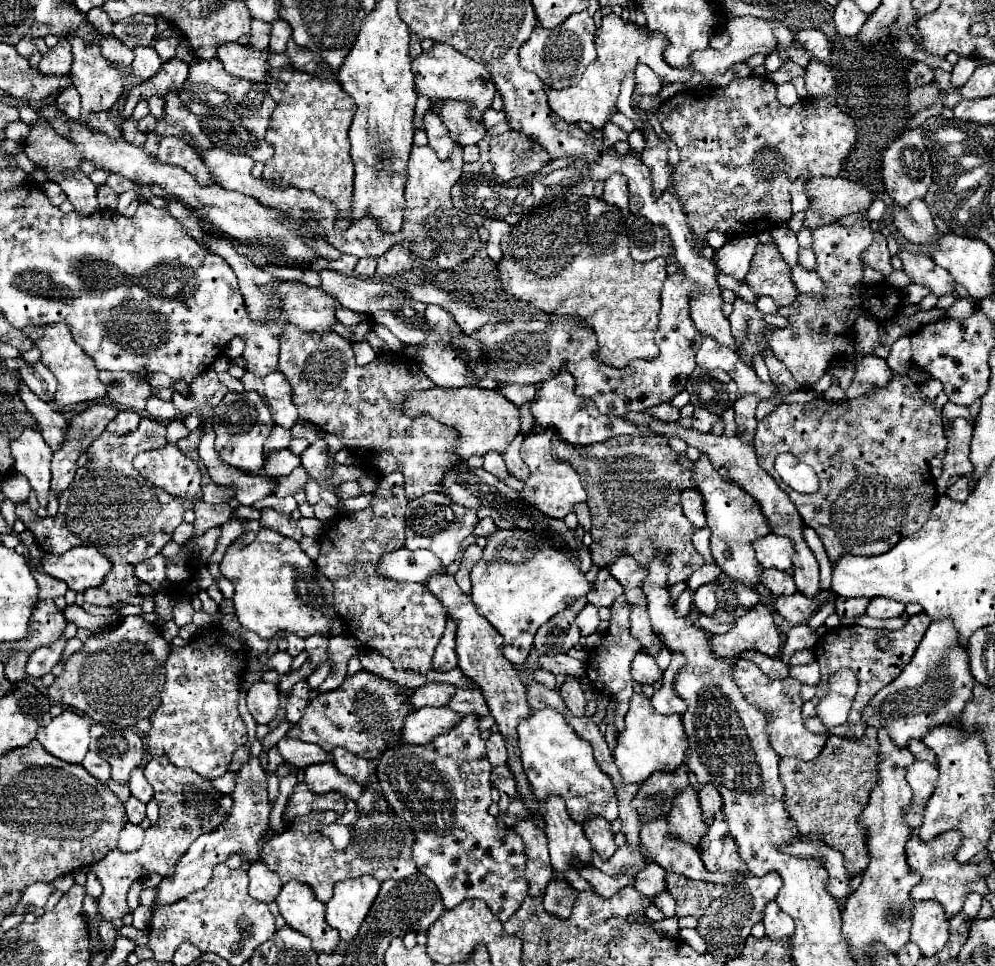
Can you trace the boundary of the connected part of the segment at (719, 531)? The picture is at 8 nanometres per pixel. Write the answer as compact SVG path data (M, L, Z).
M701 455L699 461L693 463L693 479L705 499L705 515L707 515L707 527L711 529L711 553L715 563L733 581L741 581L743 585L749 587L759 585L763 567L755 559L751 543L757 537L763 537L771 531L767 525L767 517L761 513L761 509L755 505L755 499L749 493L745 493L741 487L737 487L731 481L725 481L719 475L719 471L711 465L707 455Z

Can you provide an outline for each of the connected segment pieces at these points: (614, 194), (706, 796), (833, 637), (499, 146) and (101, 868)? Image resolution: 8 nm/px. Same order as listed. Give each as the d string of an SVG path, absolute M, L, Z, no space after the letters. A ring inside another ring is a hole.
M615 173L615 175L609 177L609 181L605 181L603 201L607 201L607 205L619 207L621 213L627 213L627 209L629 209L629 189L627 189L627 181L621 173Z
M689 775L689 785L695 789L701 803L701 811L703 811L703 821L709 825L713 821L713 813L722 809L721 794L713 785L701 785L695 779L695 775Z
M917 613L917 615L909 617L907 623L905 623L901 629L897 629L897 631L867 629L867 627L861 627L861 625L847 625L847 627L841 625L841 627L837 627L835 631L831 631L825 639L819 637L819 641L817 641L817 645L815 645L815 659L817 659L817 663L819 663L819 667L821 667L821 681L819 681L819 685L816 686L816 696L806 701L803 705L803 723L805 723L805 727L807 727L809 731L813 731L813 733L826 732L821 721L815 717L815 707L819 699L821 699L829 689L829 675L831 675L833 671L841 669L841 667L847 667L847 669L851 669L853 673L857 673L859 691L857 691L857 697L855 697L855 701L853 701L853 707L851 707L851 713L849 713L847 721L845 721L843 725L839 725L839 727L833 727L829 733L831 733L831 735L839 735L839 737L847 737L847 739L859 739L859 737L863 735L863 731L865 731L865 725L863 725L863 721L861 721L861 711L865 709L865 705L871 701L871 697L873 697L879 689L883 689L885 685L889 685L889 683L905 669L905 665L911 661L911 657L913 657L917 645L921 643L921 639L923 639L923 635L925 635L929 623L931 623L931 619L927 617L927 613ZM883 635L889 637L889 641L891 641L889 651L881 651L881 649L877 647L877 639L883 637Z
M507 131L491 137L489 161L501 181L511 181L515 177L539 171L551 161L551 157L541 147L537 149L529 137Z
M165 757L151 759L145 765L143 773L151 787L155 789L155 801L159 803L159 821L145 831L143 845L133 853L117 853L117 849L113 849L99 863L77 869L77 873L79 871L87 873L93 869L93 873L99 877L103 885L103 895L99 897L99 911L91 921L93 939L99 937L97 923L125 917L129 913L127 891L135 879L141 879L143 875L149 873L159 873L161 877L171 875L175 863L187 853L189 845L197 839L197 835L213 831L225 819L225 813L219 809L219 793L211 789L209 779L193 773L191 769L179 769L171 765Z

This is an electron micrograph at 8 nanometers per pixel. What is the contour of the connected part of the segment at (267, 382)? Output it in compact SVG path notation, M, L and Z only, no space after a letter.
M273 371L265 377L255 377L253 373L243 375L245 391L261 393L261 399L267 401L273 413L273 421L285 429L291 429L297 423L297 407L291 401L291 385L287 377L281 377L279 371Z

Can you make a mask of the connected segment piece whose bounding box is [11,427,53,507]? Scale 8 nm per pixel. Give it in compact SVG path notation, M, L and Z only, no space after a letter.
M27 427L19 439L11 443L11 455L15 459L15 471L27 477L31 489L37 495L41 507L49 503L49 465L53 451L43 441L41 433Z

